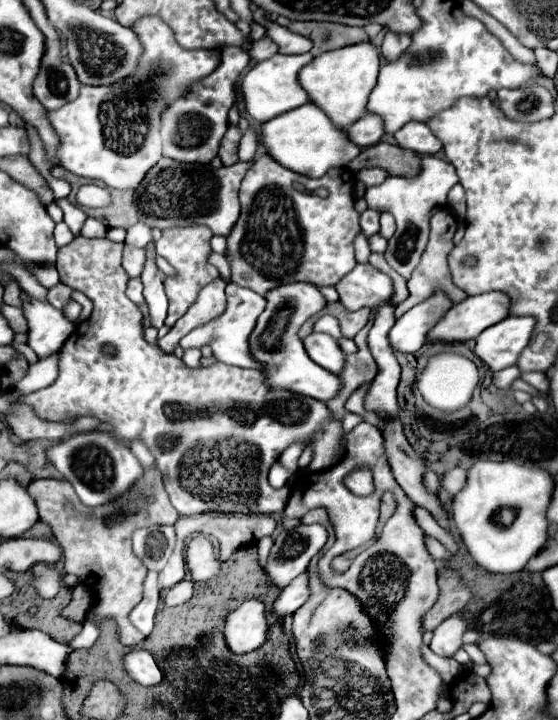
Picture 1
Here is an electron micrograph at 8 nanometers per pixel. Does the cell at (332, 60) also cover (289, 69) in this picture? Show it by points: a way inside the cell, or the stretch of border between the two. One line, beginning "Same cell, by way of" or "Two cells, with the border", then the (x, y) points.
Two cells, with the border (310, 100), (307, 90), (303, 89), (303, 86), (299, 83), (299, 73), (305, 68), (305, 65), (308, 65), (314, 59), (314, 57)

